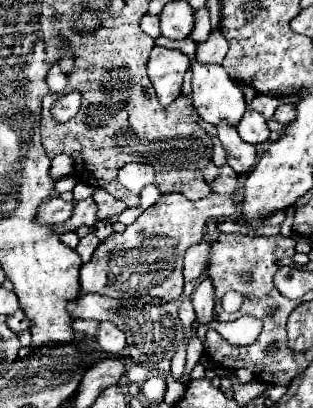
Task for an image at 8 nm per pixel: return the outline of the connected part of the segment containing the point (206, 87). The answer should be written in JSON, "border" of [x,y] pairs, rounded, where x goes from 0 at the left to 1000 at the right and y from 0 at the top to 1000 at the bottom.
{"border":[[[610,150],[617,174],[617,257],[636,287],[674,306],[732,297],[757,306],[783,277],[783,243],[770,208],[706,159],[649,159]]]}

